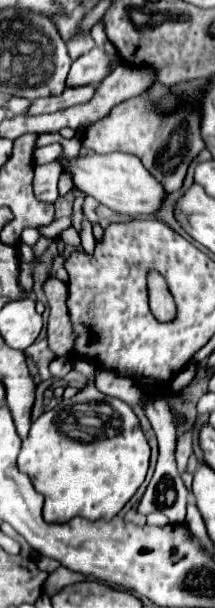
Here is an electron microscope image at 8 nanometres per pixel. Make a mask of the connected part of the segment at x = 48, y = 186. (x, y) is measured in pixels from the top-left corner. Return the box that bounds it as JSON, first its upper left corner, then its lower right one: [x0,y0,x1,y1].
[33,164,61,204]

